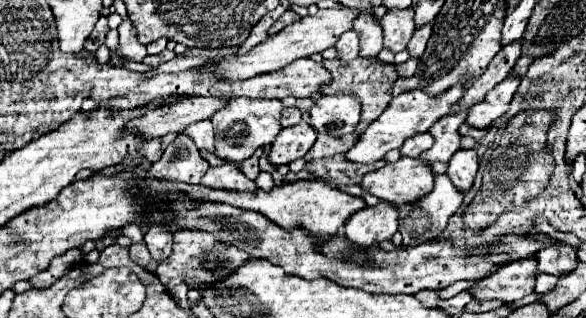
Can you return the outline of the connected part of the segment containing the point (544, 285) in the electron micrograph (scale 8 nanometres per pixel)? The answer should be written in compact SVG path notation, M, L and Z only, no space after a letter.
M541 271L535 273L535 291L537 291L537 293L549 291L553 285L555 285L555 279L553 279L551 275L545 275L545 273L541 273Z

